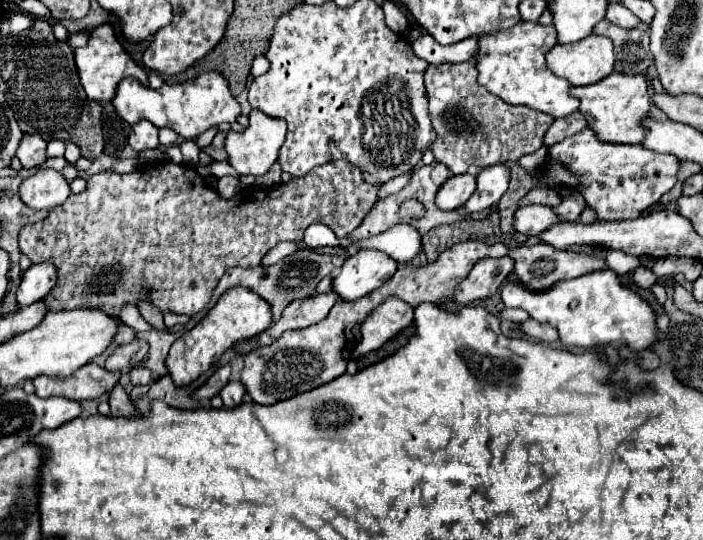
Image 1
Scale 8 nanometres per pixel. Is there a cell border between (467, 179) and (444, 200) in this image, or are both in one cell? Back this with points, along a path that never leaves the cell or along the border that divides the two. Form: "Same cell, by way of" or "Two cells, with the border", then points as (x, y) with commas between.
Same cell, by way of (458, 191)

